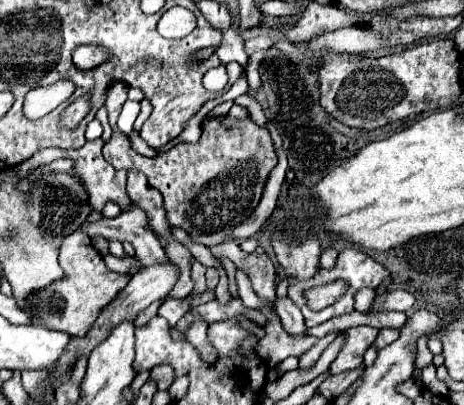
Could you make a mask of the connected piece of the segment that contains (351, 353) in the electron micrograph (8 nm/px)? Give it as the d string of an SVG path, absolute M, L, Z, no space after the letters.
M371 326L349 328L345 332L345 342L343 342L341 352L337 354L337 358L329 366L329 374L341 374L341 372L347 372L347 370L357 368L363 362L365 350L377 338L377 332L379 330L377 328L371 328Z

